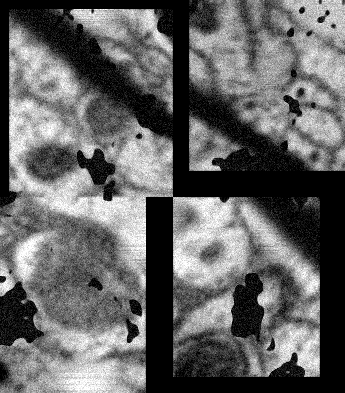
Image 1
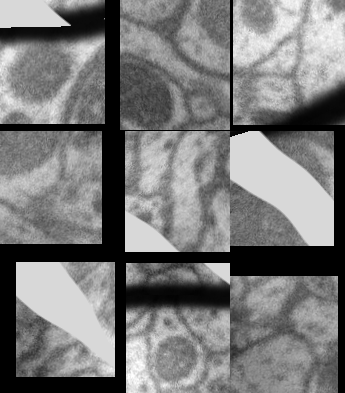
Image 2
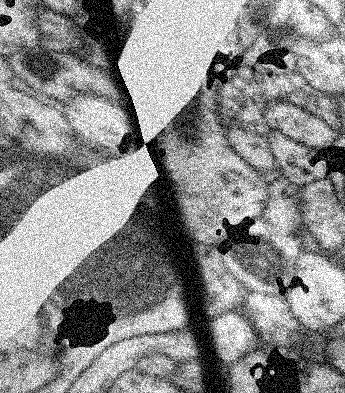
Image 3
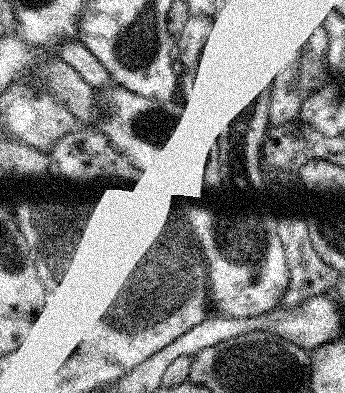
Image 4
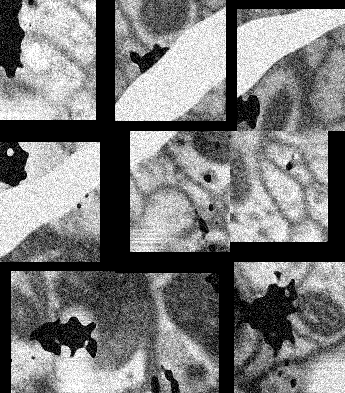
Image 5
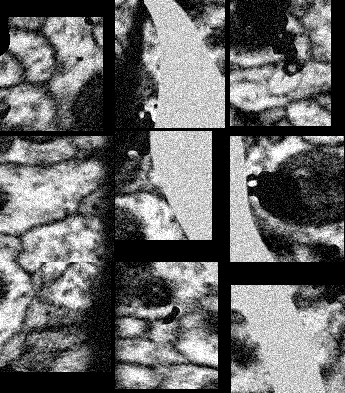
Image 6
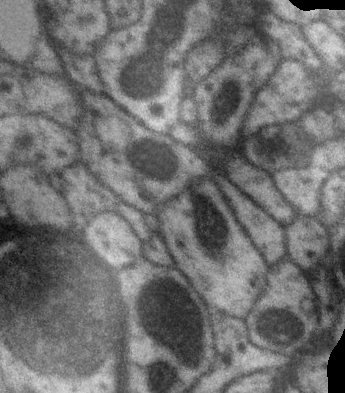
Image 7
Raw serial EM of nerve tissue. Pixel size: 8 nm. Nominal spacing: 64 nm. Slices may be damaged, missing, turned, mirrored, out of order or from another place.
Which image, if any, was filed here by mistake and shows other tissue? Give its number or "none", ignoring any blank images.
6

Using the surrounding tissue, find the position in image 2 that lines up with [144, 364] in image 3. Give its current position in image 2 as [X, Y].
[208, 111]

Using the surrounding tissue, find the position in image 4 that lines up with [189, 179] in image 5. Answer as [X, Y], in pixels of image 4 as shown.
[130, 169]

